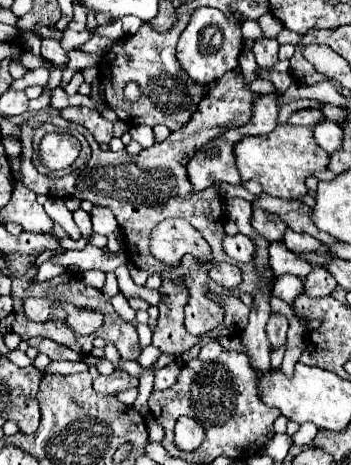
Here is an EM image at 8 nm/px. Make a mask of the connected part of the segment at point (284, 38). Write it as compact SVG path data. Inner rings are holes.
M282 29L282 31L280 31L280 35L277 37L277 41L280 45L288 44L298 47L298 45L302 43L302 37L300 37L298 33L290 31L290 29Z

